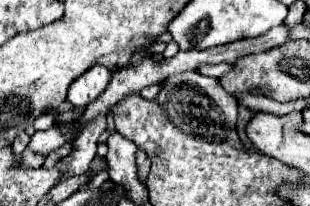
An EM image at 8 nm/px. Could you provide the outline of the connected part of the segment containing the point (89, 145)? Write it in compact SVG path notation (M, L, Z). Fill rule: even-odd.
M106 117L98 119L96 123L88 123L82 131L82 135L72 143L72 153L68 153L64 159L58 161L58 169L64 173L60 177L58 183L82 175L86 173L86 169L90 167L90 161L96 155L96 143L98 143L98 135L106 129Z

